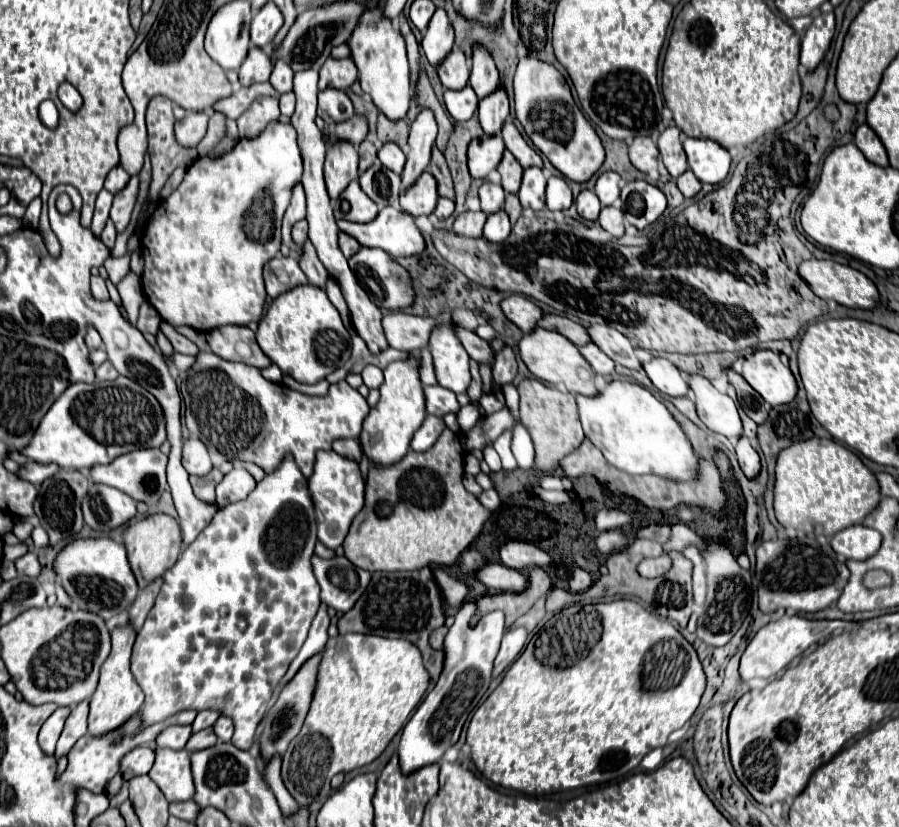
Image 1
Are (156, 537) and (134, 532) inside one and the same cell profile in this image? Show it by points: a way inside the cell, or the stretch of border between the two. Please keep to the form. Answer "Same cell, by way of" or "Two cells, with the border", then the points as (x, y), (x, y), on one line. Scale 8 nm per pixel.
Same cell, by way of (145, 533)

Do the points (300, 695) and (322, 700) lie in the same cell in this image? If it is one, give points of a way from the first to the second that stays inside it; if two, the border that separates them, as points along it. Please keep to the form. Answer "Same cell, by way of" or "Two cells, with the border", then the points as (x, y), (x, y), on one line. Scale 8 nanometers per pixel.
Two cells, with the border (282, 756), (286, 753), (290, 742), (300, 733), (304, 725), (314, 693), (315, 679), (322, 653)

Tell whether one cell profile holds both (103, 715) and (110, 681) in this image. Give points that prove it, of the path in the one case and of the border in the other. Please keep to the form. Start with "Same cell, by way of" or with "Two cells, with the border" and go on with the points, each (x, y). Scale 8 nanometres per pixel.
Same cell, by way of (111, 698)

